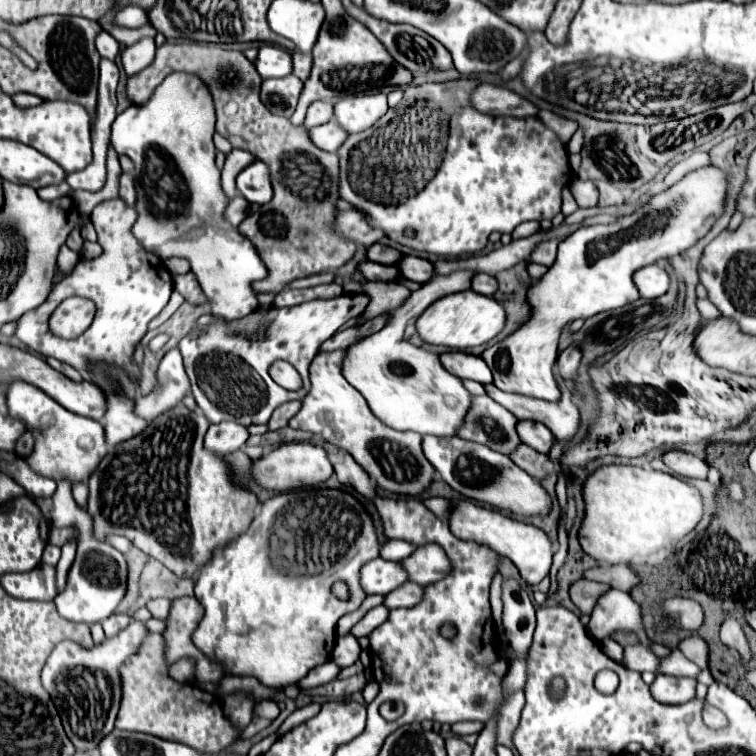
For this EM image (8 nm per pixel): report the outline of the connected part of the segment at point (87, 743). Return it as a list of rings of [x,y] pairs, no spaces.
[[[130,622],[120,634],[106,638],[94,648],[82,648],[72,640],[60,642],[42,668],[42,686],[58,708],[62,726],[77,751],[98,747],[100,738],[112,732],[120,708],[120,676],[118,666],[132,656],[146,636],[142,622]]]

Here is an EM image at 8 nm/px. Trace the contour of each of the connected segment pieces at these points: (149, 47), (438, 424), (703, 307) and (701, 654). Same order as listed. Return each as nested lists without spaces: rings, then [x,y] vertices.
[[[144,38],[134,46],[128,46],[122,52],[122,66],[126,74],[132,76],[132,74],[138,74],[138,70],[144,70],[146,66],[150,66],[154,62],[154,54],[156,54],[156,44],[152,38]]]
[[[460,270],[448,276],[436,276],[432,282],[422,284],[414,290],[400,308],[390,310],[388,324],[374,336],[360,338],[356,346],[346,350],[342,362],[344,378],[366,398],[372,414],[394,430],[412,430],[418,434],[432,436],[456,436],[458,428],[464,422],[464,416],[470,408],[472,394],[462,386],[460,378],[448,374],[438,360],[438,354],[432,354],[424,348],[416,348],[404,340],[404,330],[410,320],[418,318],[430,302],[436,302],[440,296],[462,292],[470,288],[474,272]]]
[[[696,298],[696,308],[700,308],[700,312],[702,312],[700,316],[704,320],[712,320],[712,318],[720,316],[720,312],[714,308],[714,304],[710,300],[706,300],[706,298]]]
[[[690,636],[690,638],[682,640],[678,644],[678,648],[688,660],[696,662],[700,668],[706,668],[706,664],[708,664],[708,646],[700,636]]]

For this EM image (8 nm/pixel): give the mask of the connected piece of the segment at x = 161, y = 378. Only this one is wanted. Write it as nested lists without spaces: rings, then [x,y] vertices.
[[[172,348],[160,362],[156,390],[136,398],[136,416],[152,422],[152,418],[158,418],[164,410],[172,410],[172,406],[180,404],[188,390],[190,380],[182,364],[182,354],[178,348]]]

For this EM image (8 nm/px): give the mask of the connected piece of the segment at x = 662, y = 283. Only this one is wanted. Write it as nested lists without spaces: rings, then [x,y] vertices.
[[[654,264],[636,270],[636,274],[632,278],[634,278],[636,288],[638,288],[642,298],[658,298],[658,296],[662,296],[668,290],[668,282],[670,282],[666,270],[658,268]]]

